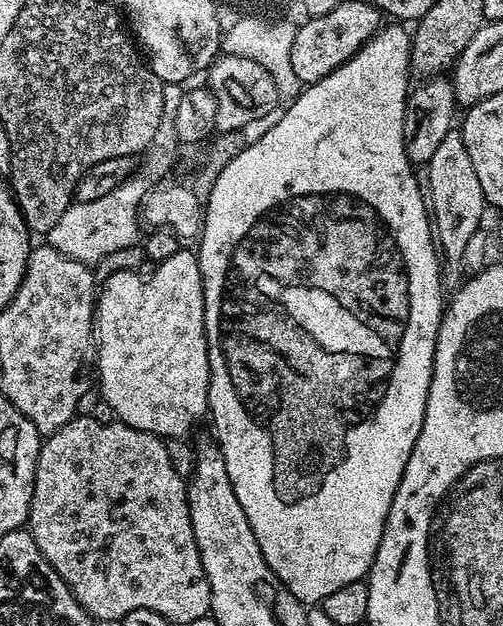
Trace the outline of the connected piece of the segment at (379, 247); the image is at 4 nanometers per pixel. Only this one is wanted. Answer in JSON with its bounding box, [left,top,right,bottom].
[196,23,443,603]

